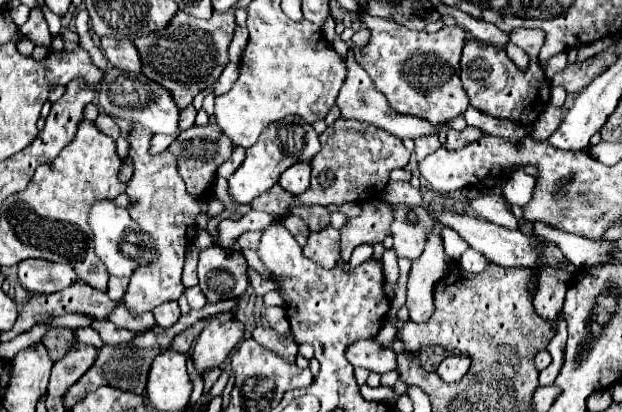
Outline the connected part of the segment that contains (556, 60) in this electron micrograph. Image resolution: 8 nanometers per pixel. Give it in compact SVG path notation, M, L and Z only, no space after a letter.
M561 52L559 56L553 56L553 58L547 62L547 66L545 66L545 76L547 76L547 80L553 80L553 76L559 74L565 66L567 66L567 54L565 54L565 52Z

